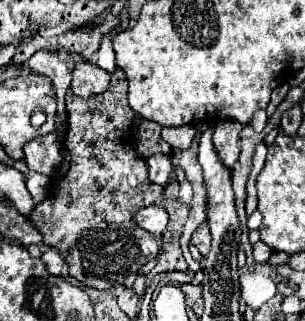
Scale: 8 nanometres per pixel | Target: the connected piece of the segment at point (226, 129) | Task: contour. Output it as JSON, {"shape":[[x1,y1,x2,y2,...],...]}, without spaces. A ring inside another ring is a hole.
{"shape":[[222,120,214,130,214,146,226,168,232,168,240,154,240,130,242,124,236,120]]}

